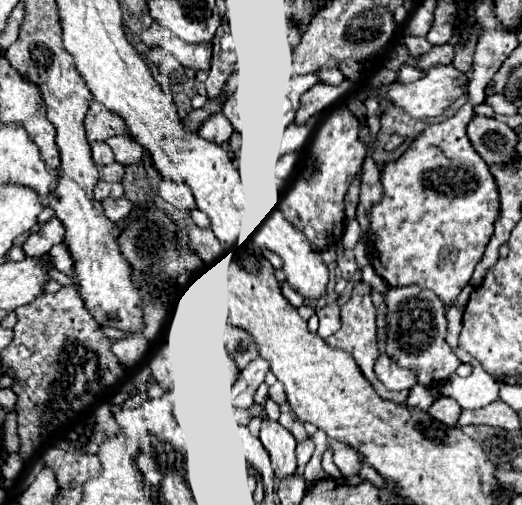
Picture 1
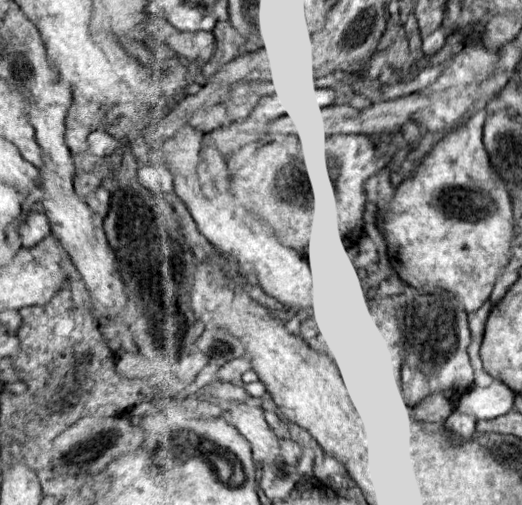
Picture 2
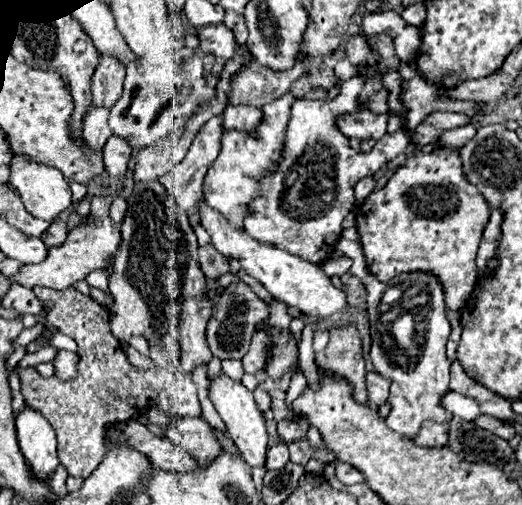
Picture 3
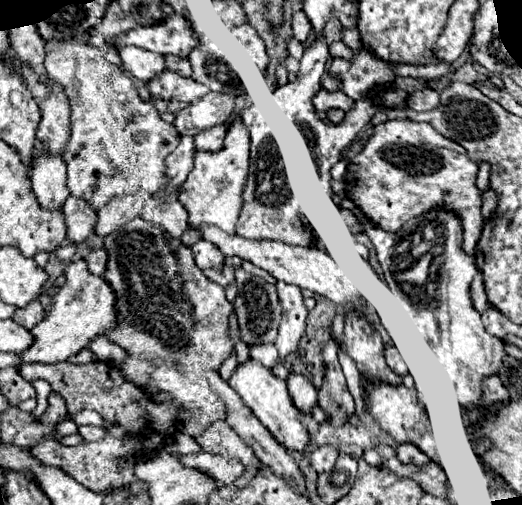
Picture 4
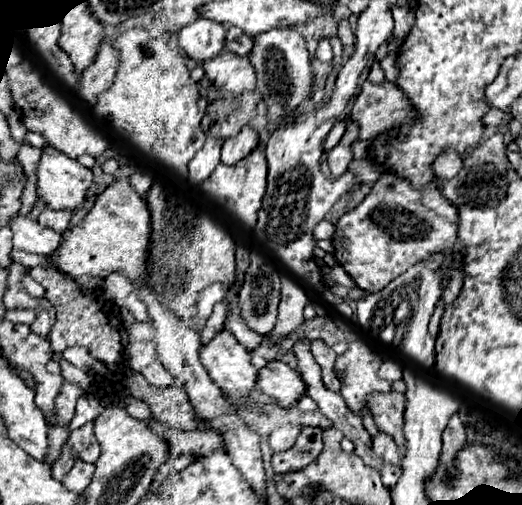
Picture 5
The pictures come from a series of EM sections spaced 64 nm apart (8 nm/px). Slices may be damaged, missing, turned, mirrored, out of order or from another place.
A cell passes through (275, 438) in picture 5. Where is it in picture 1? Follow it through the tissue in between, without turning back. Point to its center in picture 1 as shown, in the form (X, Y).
(305, 451)

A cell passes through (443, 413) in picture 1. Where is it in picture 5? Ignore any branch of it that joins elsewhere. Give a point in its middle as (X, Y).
(454, 437)

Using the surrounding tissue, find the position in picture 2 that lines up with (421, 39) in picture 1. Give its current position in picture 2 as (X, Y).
(436, 34)

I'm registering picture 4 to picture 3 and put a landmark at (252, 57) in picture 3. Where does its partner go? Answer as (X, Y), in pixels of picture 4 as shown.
(201, 89)

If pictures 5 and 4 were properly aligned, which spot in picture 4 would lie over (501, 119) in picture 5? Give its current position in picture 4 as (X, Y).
(462, 64)

